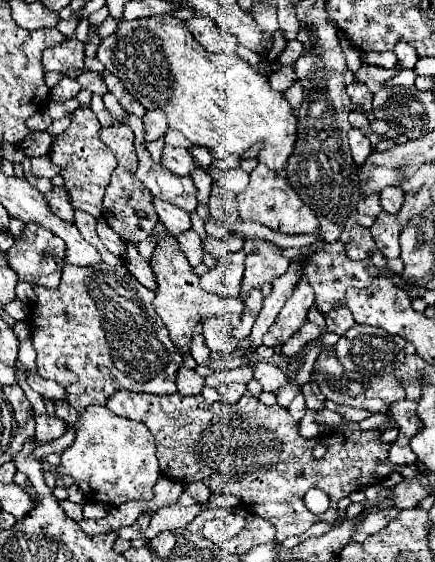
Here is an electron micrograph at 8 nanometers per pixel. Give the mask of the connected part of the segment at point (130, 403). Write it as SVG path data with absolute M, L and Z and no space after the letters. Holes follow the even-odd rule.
M121 391L107 401L107 409L147 425L155 437L157 459L165 477L179 483L201 481L211 493L237 495L249 511L275 525L277 543L293 535L303 535L317 521L335 523L337 503L343 497L367 485L381 483L391 471L399 471L403 477L417 475L415 465L391 467L387 461L389 445L381 443L377 431L361 431L357 423L331 431L325 437L327 453L315 459L311 453L315 439L303 439L299 435L289 411L279 405L267 407L249 391L235 405L225 401L207 403L201 395L183 397L179 393L149 395ZM313 487L327 491L331 499L331 507L323 515L313 515L303 505L305 493Z

